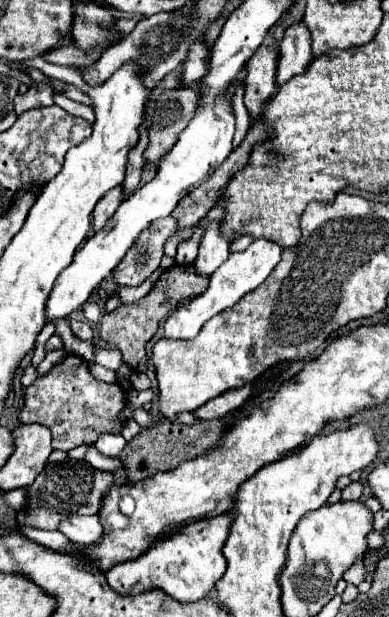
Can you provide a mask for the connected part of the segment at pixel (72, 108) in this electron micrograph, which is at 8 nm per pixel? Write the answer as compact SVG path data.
M58 92L54 93L53 100L56 105L60 106L62 109L67 111L71 115L81 117L91 123L94 123L95 115L91 107L73 101L65 97L64 94L60 94Z

